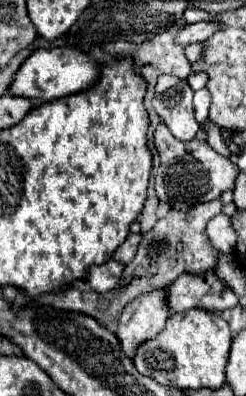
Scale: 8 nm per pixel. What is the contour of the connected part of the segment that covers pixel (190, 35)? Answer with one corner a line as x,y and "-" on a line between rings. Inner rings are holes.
197,22
197,24
187,24
185,30
177,36
177,42
187,46
193,42
203,42
207,38
211,38
215,32
221,30
221,24
217,22

